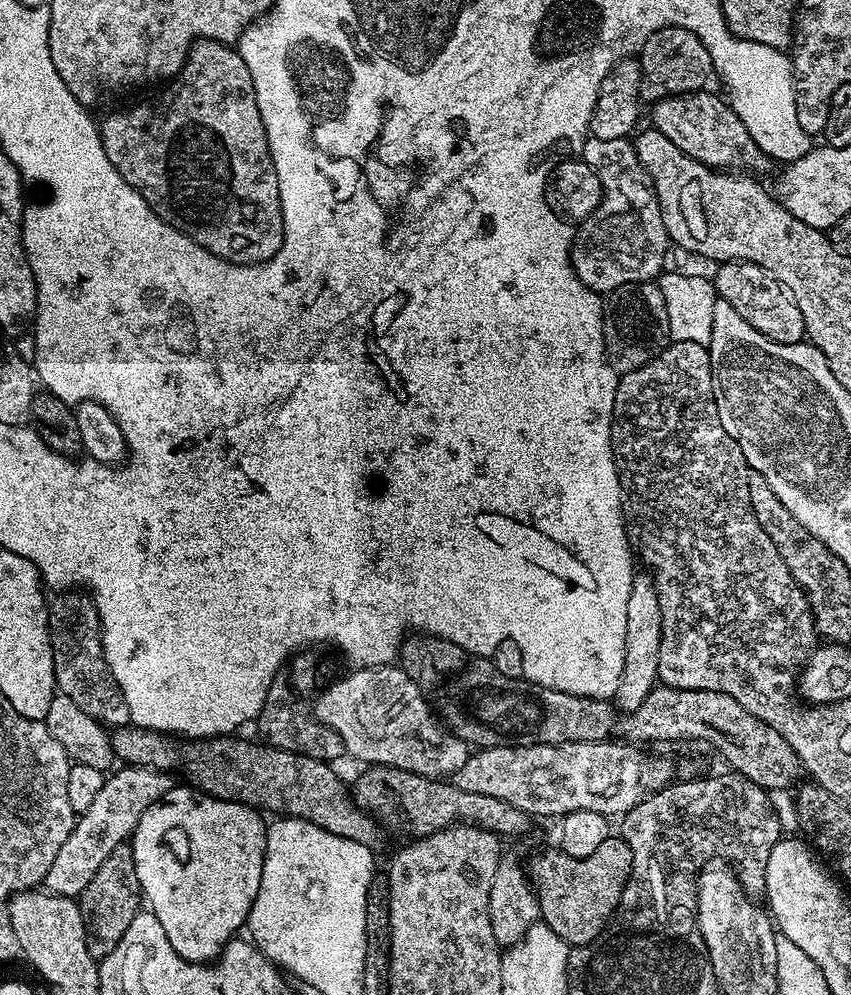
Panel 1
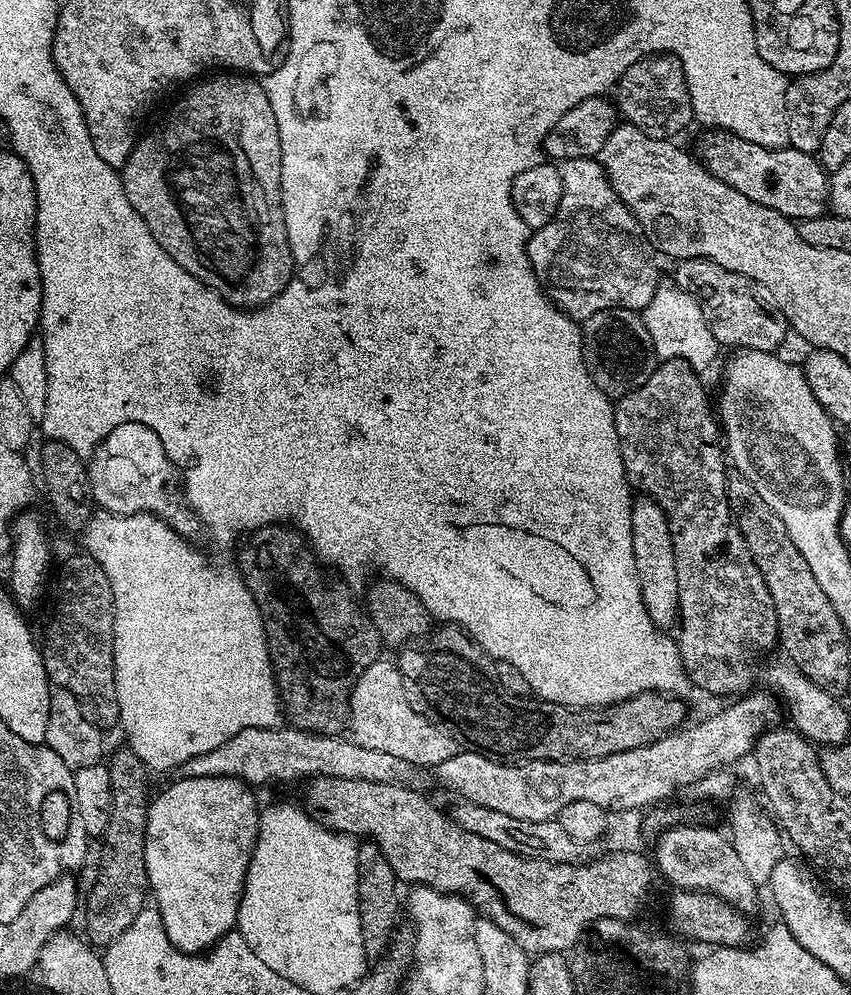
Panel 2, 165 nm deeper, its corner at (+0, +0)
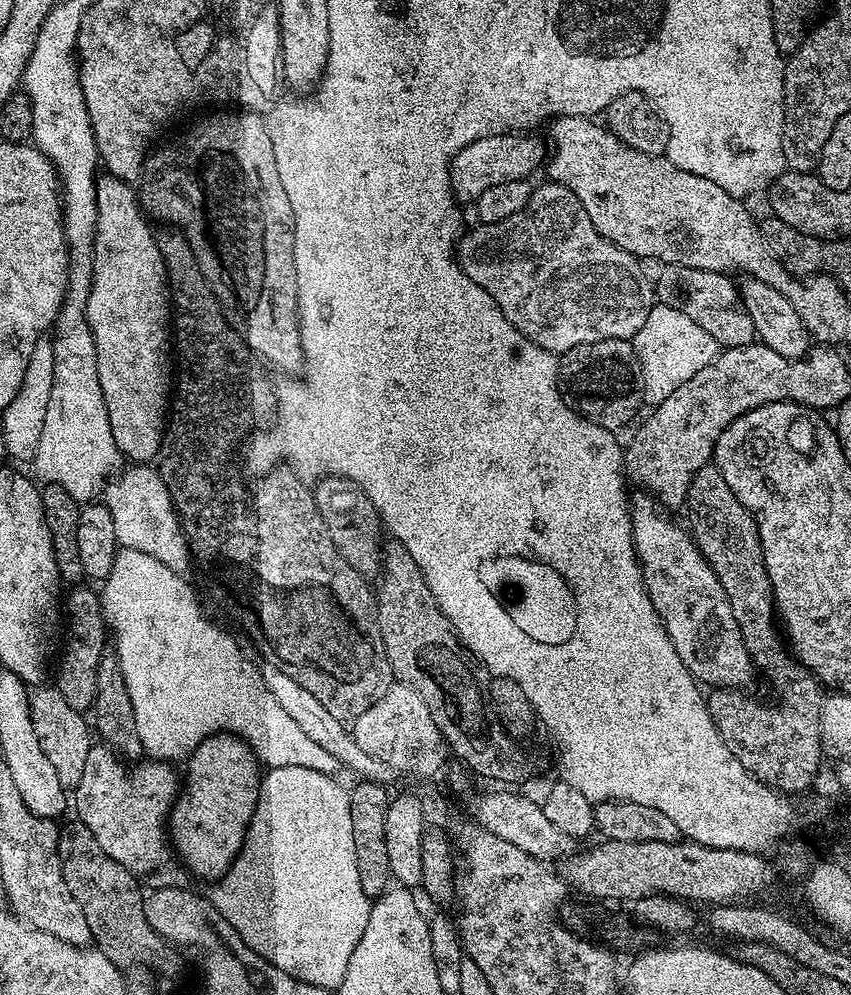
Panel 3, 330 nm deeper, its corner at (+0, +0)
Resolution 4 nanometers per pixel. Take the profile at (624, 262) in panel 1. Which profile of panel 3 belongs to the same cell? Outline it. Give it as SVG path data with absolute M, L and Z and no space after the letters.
M547 183L542 185L541 188L538 186L533 189L532 197L528 199L528 205L520 212L510 214L510 218L502 218L502 222L494 222L493 224L477 223L476 228L470 229L469 232L467 229L459 237L458 247L455 249L454 255L461 270L475 284L482 286L486 290L486 294L490 294L490 298L494 298L494 302L502 310L502 314L511 321L521 337L542 346L547 352L563 354L563 352L570 350L574 346L582 346L590 342L609 340L610 338L618 338L619 340L635 338L638 330L642 330L642 322L646 322L650 310L654 307L654 284L651 279L647 280L644 277L643 266L645 267L645 265L641 263L633 252L622 250L602 234L598 234L594 222L590 222L590 214L586 214L582 202L578 202L576 195L565 184Z

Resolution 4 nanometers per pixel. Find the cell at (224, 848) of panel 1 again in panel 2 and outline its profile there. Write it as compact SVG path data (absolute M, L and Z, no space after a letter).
M186 778L185 780L173 779L173 784L169 788L164 788L160 793L151 797L148 805L148 821L146 822L146 874L148 875L148 886L150 889L151 899L154 901L154 907L162 918L162 926L166 930L166 934L170 938L172 945L179 952L187 952L189 954L204 954L211 949L213 944L219 942L226 933L236 928L236 919L238 918L238 910L240 909L240 895L244 892L244 883L246 882L246 874L248 873L248 863L252 857L252 851L256 845L258 838L258 830L260 829L260 813L261 809L256 808L256 796L251 787L242 780L234 778Z

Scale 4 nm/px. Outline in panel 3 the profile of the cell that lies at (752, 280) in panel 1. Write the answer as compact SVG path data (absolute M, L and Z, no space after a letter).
M665 264L659 270L660 277L655 277L654 280L654 292L659 303L669 304L672 308L682 310L682 314L694 318L694 322L698 322L702 330L714 337L717 345L737 348L757 339L754 322L740 301L739 287L731 275L687 268L681 264Z

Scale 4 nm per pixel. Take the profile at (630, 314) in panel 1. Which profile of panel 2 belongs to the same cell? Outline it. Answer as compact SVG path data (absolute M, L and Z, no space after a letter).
M607 308L598 310L598 314L590 314L582 322L582 350L584 364L588 367L590 378L610 398L619 398L642 386L646 378L656 369L658 357L650 330L646 330L643 315L634 308Z

